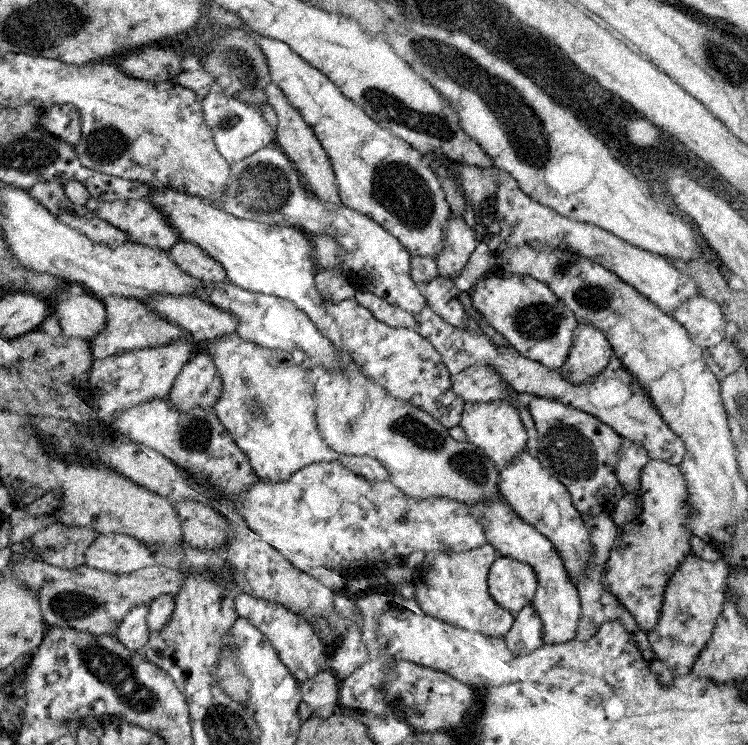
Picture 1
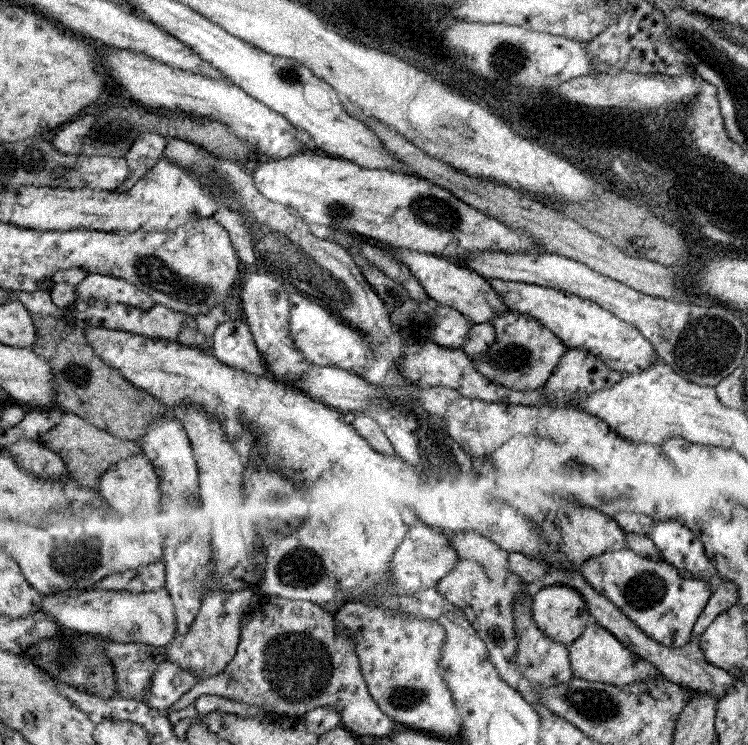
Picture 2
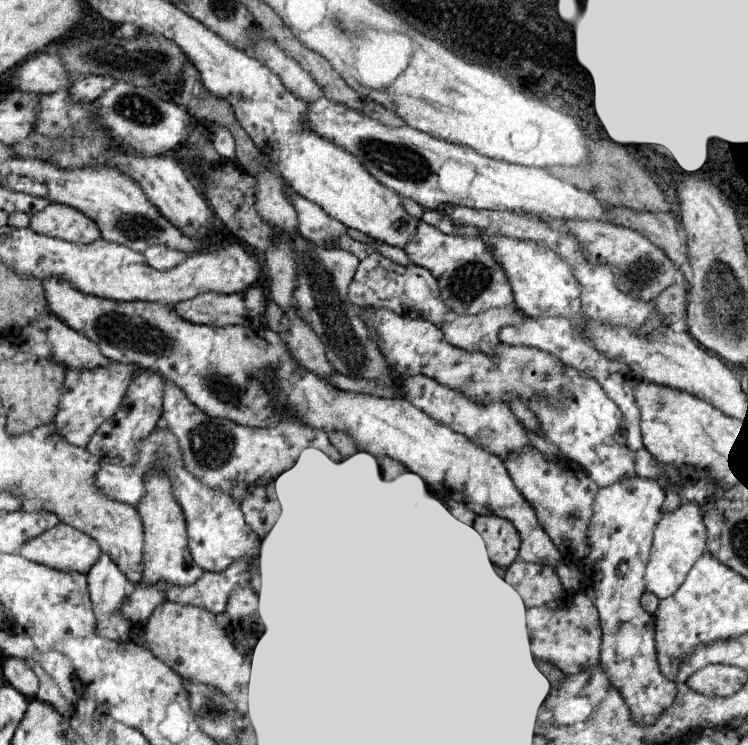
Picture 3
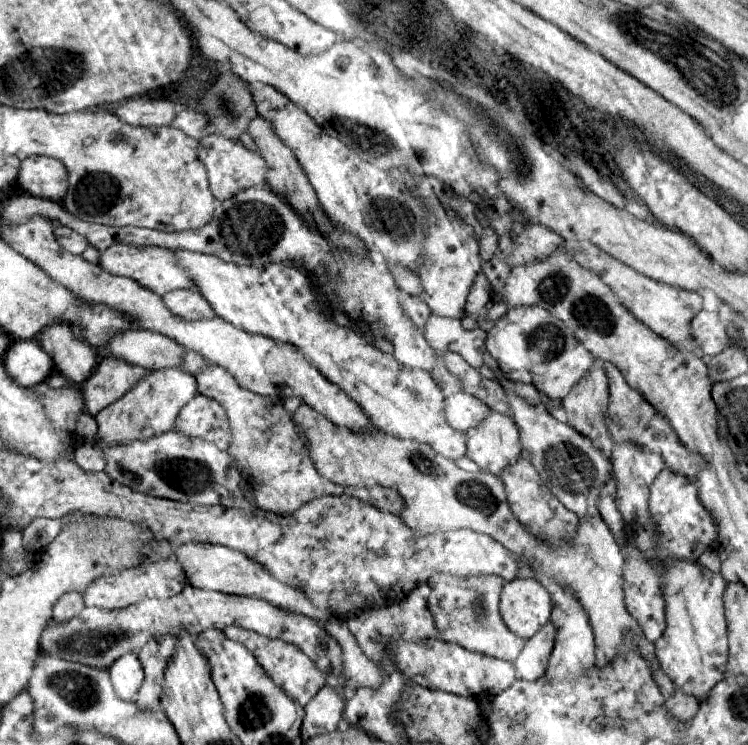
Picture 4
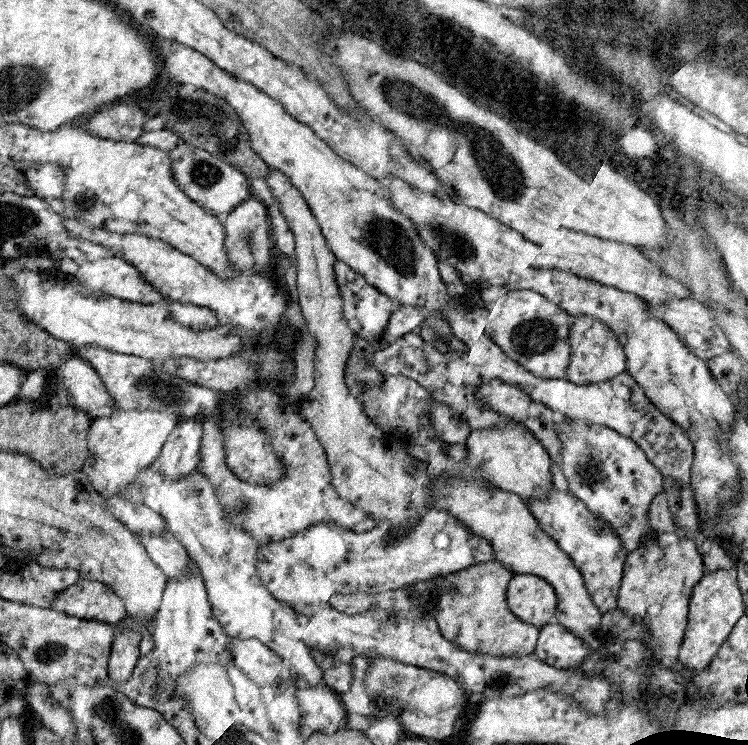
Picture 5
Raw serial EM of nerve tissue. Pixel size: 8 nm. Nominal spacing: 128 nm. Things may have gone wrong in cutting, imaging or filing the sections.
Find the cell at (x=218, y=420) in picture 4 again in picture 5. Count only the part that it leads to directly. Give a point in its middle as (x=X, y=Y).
(x=182, y=451)

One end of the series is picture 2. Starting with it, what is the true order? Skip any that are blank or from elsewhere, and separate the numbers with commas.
2, 3, 5, 1, 4

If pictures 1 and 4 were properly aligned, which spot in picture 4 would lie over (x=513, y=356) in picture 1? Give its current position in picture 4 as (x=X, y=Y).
(x=513, y=382)

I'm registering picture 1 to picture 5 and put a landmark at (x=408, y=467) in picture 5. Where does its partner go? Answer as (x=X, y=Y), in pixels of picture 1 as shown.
(x=411, y=425)

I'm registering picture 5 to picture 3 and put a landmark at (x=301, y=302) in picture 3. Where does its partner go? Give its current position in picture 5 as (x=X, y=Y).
(x=338, y=372)

